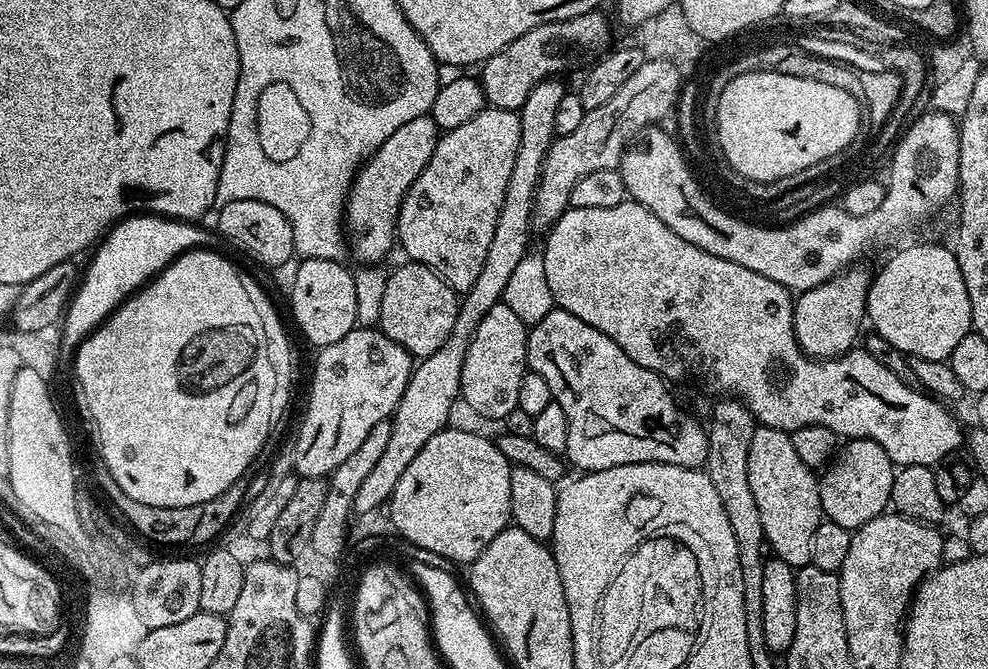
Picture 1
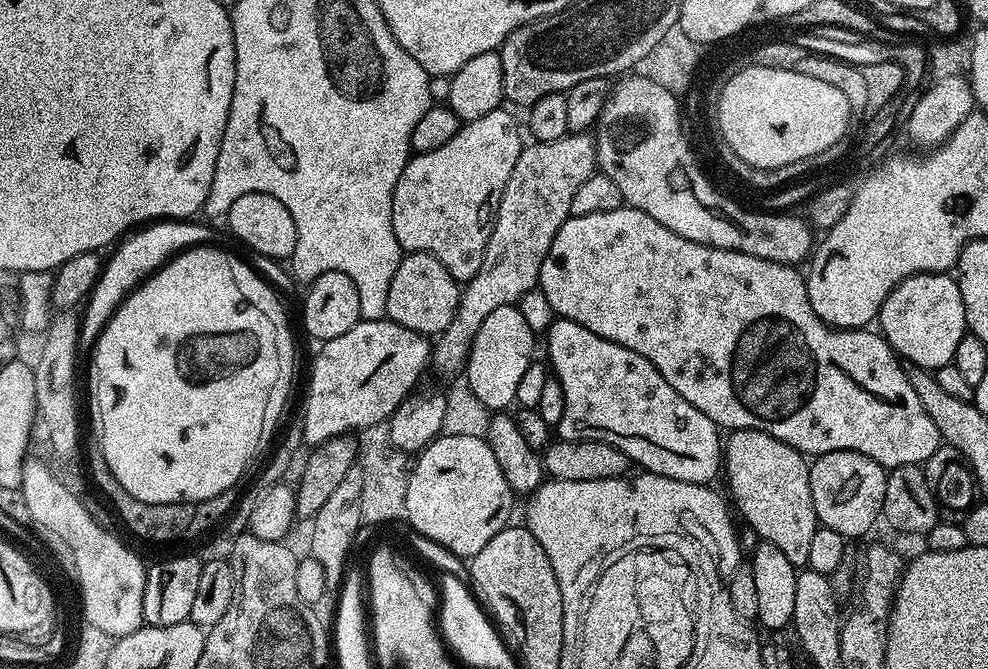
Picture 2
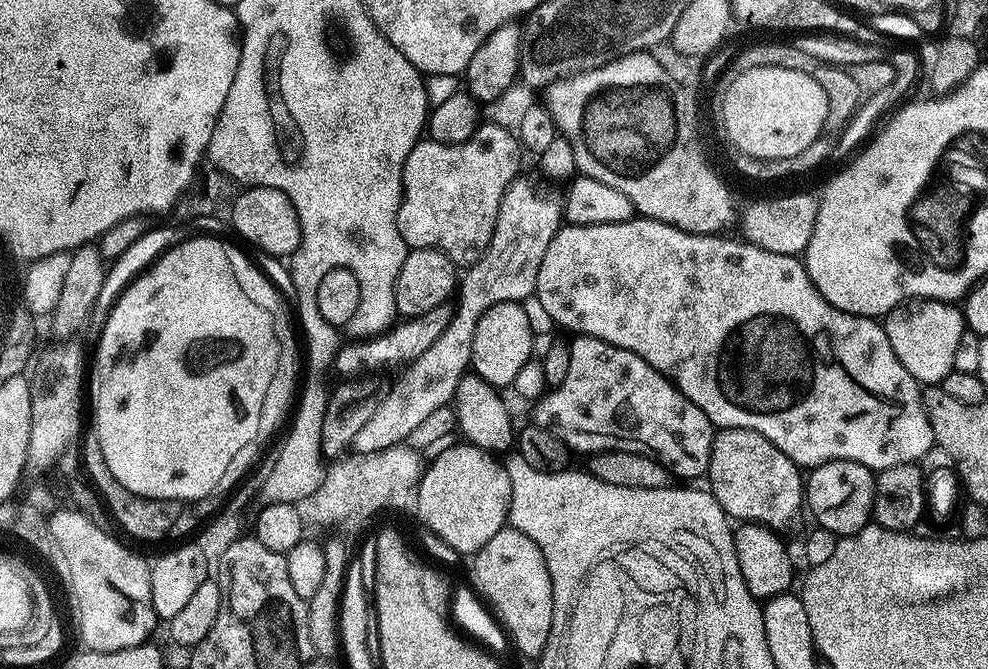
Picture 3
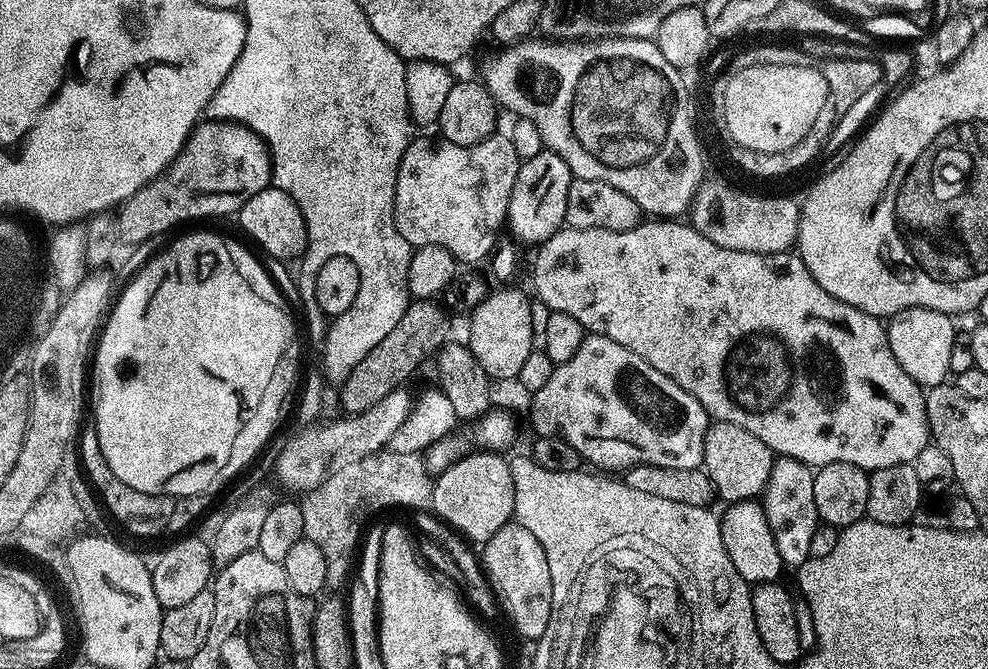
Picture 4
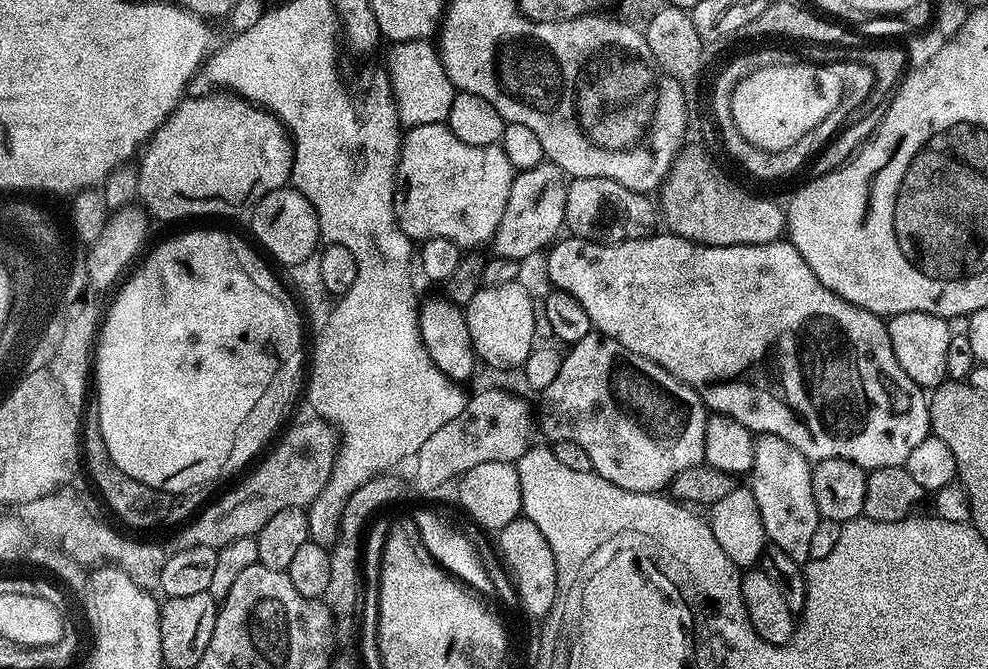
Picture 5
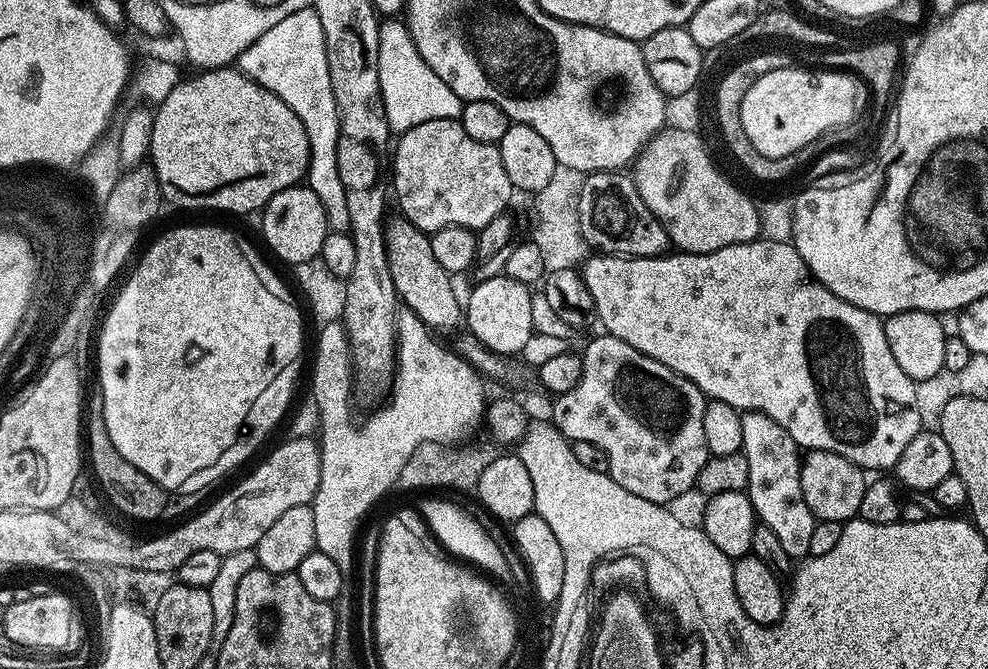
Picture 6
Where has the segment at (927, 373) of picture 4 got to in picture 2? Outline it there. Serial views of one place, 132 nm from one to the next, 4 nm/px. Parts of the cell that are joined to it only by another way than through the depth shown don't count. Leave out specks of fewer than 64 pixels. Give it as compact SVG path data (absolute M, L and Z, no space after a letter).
M927 272L906 278L882 302L878 331L904 360L929 370L952 363L958 342L968 332L959 279L948 272Z

